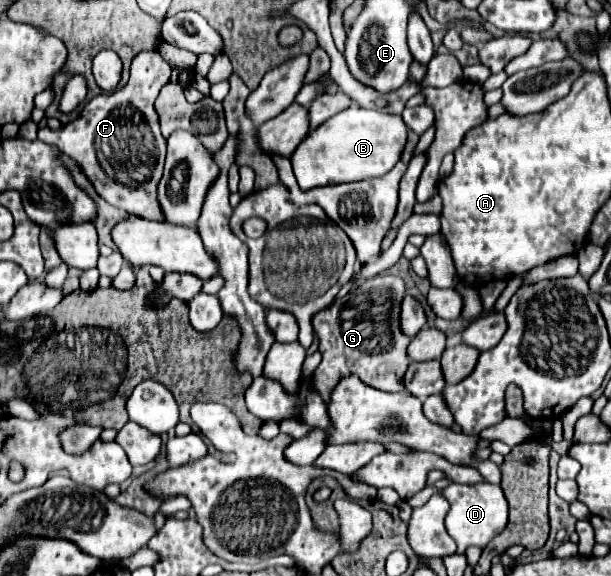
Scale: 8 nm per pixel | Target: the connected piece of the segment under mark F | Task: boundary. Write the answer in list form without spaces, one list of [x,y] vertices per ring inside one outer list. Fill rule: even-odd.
[[[140,52],[132,60],[130,80],[124,88],[112,94],[98,94],[92,98],[82,114],[62,126],[62,130],[39,128],[37,138],[56,144],[68,158],[76,160],[86,176],[92,180],[96,192],[112,206],[140,218],[164,222],[160,206],[156,206],[156,184],[162,176],[166,140],[160,134],[154,100],[164,84],[170,82],[172,66],[158,52]]]

